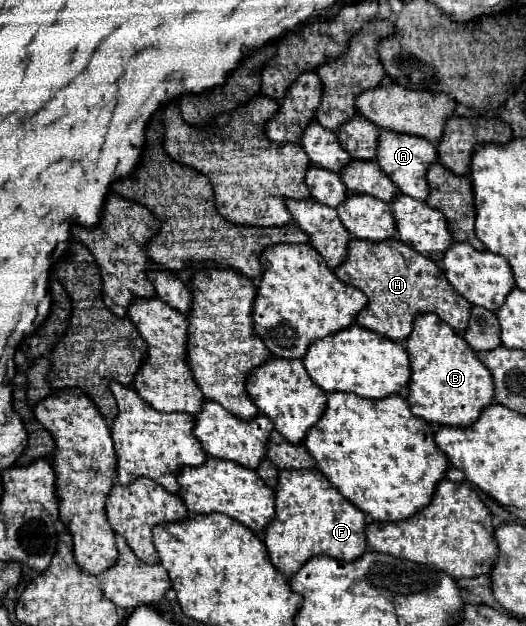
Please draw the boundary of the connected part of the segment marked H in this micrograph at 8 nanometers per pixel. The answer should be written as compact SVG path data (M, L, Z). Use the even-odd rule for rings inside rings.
M396 238L372 242L372 240L350 240L344 262L334 268L334 274L362 290L368 298L364 312L358 312L356 324L378 332L390 340L404 340L410 334L410 324L416 314L434 312L456 332L464 334L470 316L470 302L466 302L454 288L450 288L442 270L426 256L414 252L408 244Z

